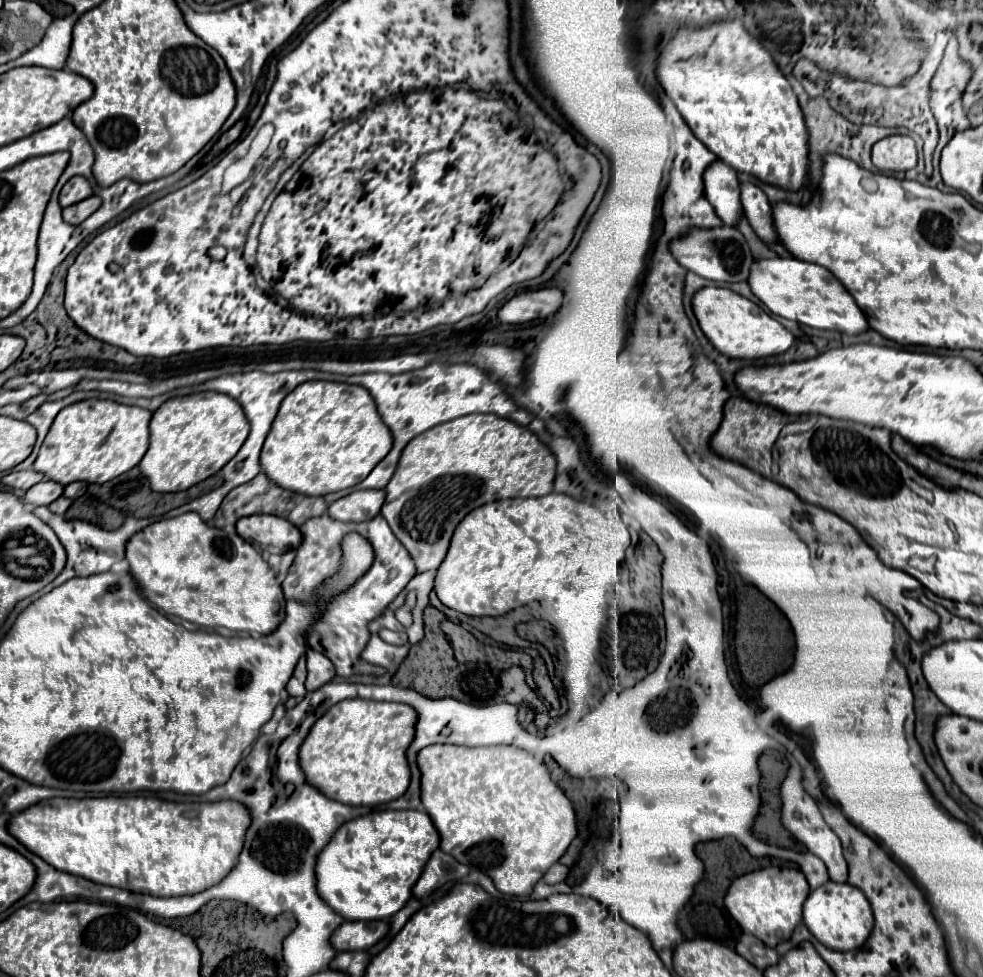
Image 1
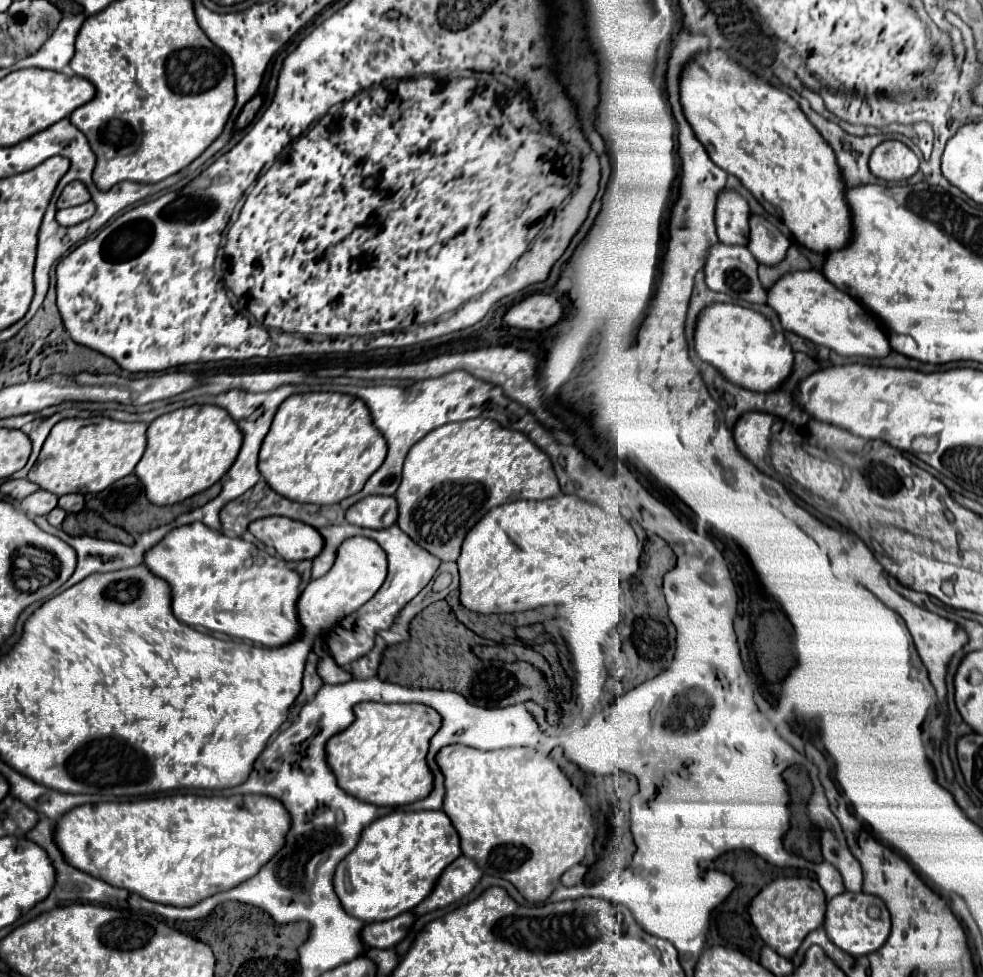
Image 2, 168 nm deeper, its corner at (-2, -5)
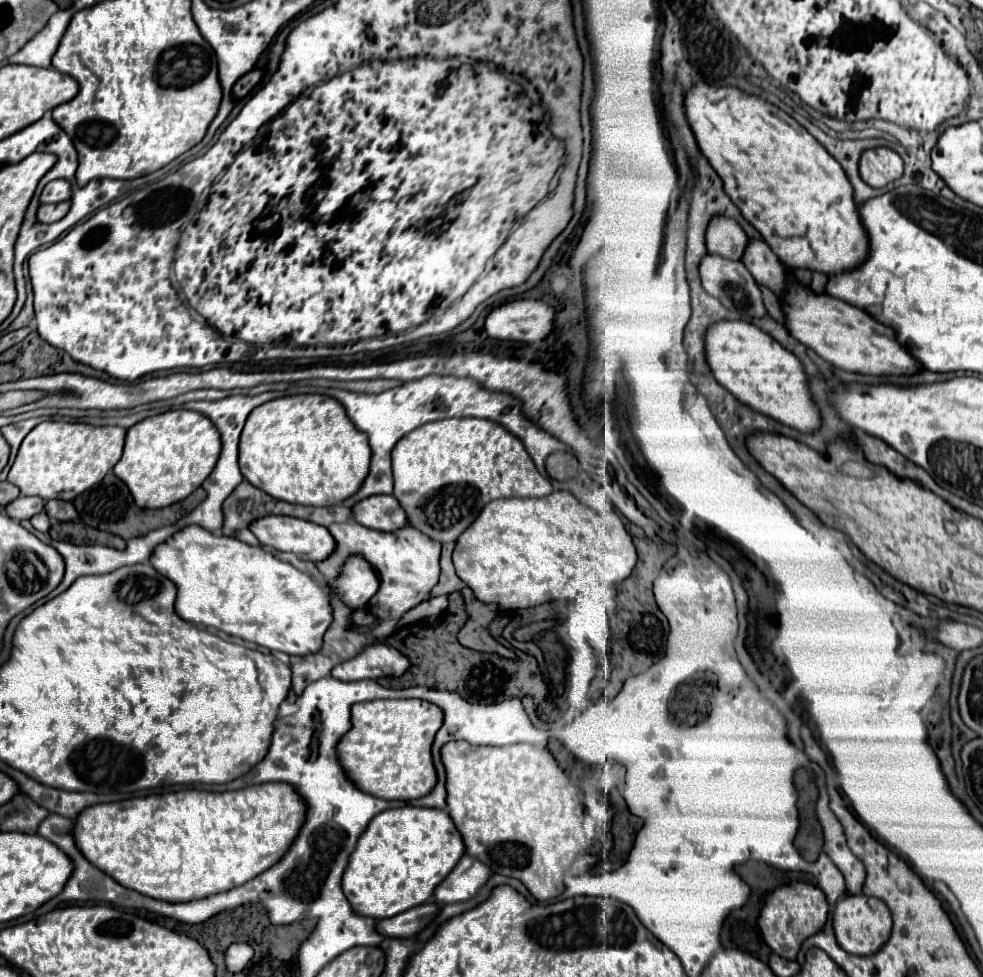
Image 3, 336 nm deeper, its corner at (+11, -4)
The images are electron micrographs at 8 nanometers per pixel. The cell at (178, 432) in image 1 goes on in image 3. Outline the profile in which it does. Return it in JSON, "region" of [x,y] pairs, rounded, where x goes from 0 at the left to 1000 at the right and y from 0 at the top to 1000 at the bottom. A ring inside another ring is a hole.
{"region":[[[172,420],[148,428],[129,440],[127,463],[125,469],[119,473],[119,477],[115,479],[115,483],[131,497],[135,512],[141,520],[168,520],[174,518],[176,514],[190,510],[198,499],[202,499],[219,479],[223,465],[225,465],[225,446],[211,426],[196,420]]]}

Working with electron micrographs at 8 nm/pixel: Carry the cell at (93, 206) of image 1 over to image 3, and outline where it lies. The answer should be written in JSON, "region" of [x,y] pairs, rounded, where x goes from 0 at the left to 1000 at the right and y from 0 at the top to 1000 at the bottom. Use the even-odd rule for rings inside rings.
{"region":[[[70,205],[60,207],[60,209],[42,209],[38,215],[38,225],[44,229],[58,227],[58,225],[62,225],[62,221],[66,221],[70,217],[70,213],[72,213]]]}

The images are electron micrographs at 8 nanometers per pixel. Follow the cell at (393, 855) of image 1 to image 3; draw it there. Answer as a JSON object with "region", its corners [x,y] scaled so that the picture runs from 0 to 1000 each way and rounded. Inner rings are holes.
{"region":[[[398,827],[384,833],[363,860],[349,893],[349,915],[365,938],[398,940],[438,921],[443,907],[461,890],[473,866],[455,829]]]}

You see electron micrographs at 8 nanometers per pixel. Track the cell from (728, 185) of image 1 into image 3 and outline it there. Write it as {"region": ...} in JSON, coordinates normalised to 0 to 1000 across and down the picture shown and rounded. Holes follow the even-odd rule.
{"region":[[[729,219],[719,231],[719,256],[742,266],[754,266],[762,244],[750,225]]]}

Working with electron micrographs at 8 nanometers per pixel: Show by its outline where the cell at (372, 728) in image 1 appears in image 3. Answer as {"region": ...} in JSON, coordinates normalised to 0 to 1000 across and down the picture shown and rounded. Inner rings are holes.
{"region":[[[377,716],[357,723],[357,747],[343,762],[343,776],[353,796],[369,811],[390,819],[420,819],[438,811],[445,792],[438,778],[443,749],[451,741],[451,729],[432,716]]]}

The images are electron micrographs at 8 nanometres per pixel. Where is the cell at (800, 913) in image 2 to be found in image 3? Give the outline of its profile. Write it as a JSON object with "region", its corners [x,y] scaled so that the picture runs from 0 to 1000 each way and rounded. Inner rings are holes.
{"region":[[[805,903],[801,907],[786,911],[780,917],[778,925],[772,931],[770,948],[776,958],[776,964],[788,976],[801,983],[809,983],[815,964],[837,950],[837,946],[841,944],[841,936],[843,936],[843,927],[841,927],[839,915],[831,907],[821,905],[821,903]]]}

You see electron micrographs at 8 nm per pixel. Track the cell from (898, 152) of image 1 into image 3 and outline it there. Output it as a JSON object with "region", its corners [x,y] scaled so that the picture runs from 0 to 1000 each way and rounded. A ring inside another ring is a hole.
{"region":[[[900,149],[886,151],[886,154],[880,154],[880,158],[876,158],[874,176],[884,190],[898,192],[919,178],[919,164],[906,151],[900,151]]]}

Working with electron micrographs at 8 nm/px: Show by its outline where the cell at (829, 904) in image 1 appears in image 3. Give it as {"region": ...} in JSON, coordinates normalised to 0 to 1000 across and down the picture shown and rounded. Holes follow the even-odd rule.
{"region":[[[862,915],[851,921],[851,927],[847,931],[847,956],[851,966],[860,974],[888,976],[902,964],[904,954],[906,954],[906,933],[896,921],[884,919],[880,915],[872,915],[872,917]]]}

